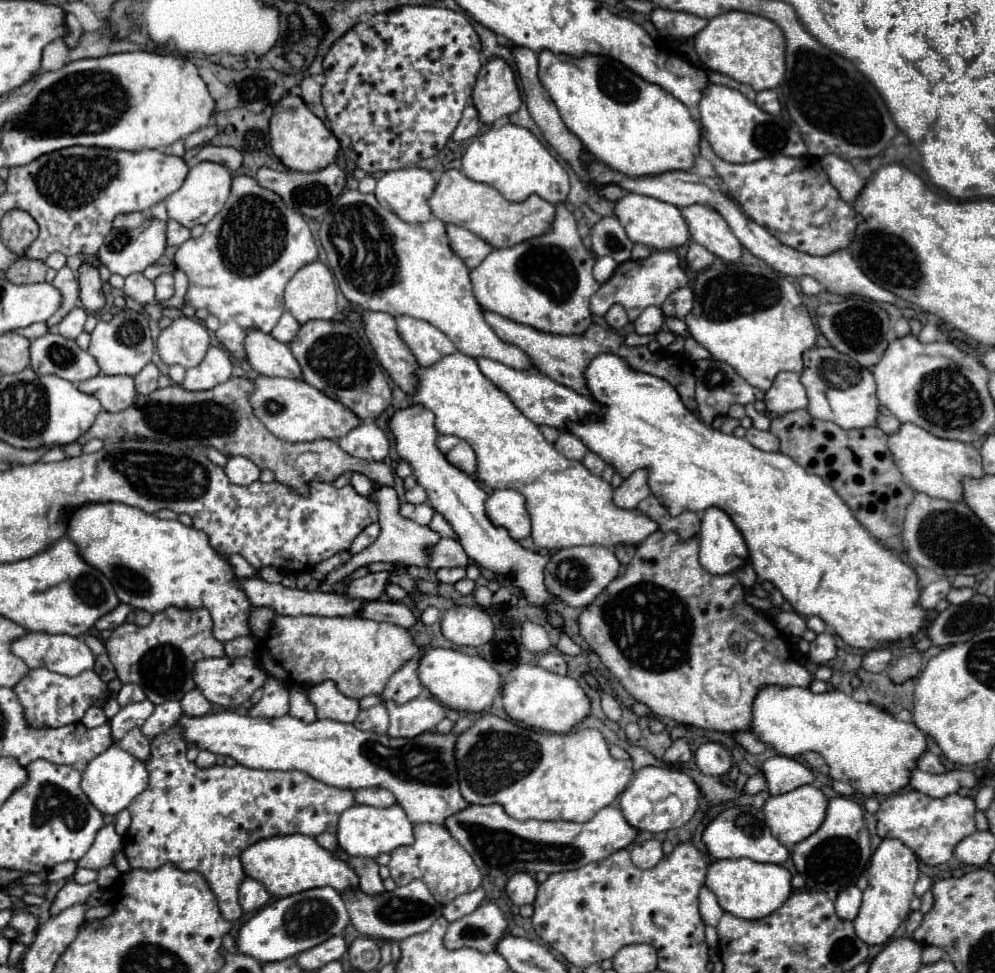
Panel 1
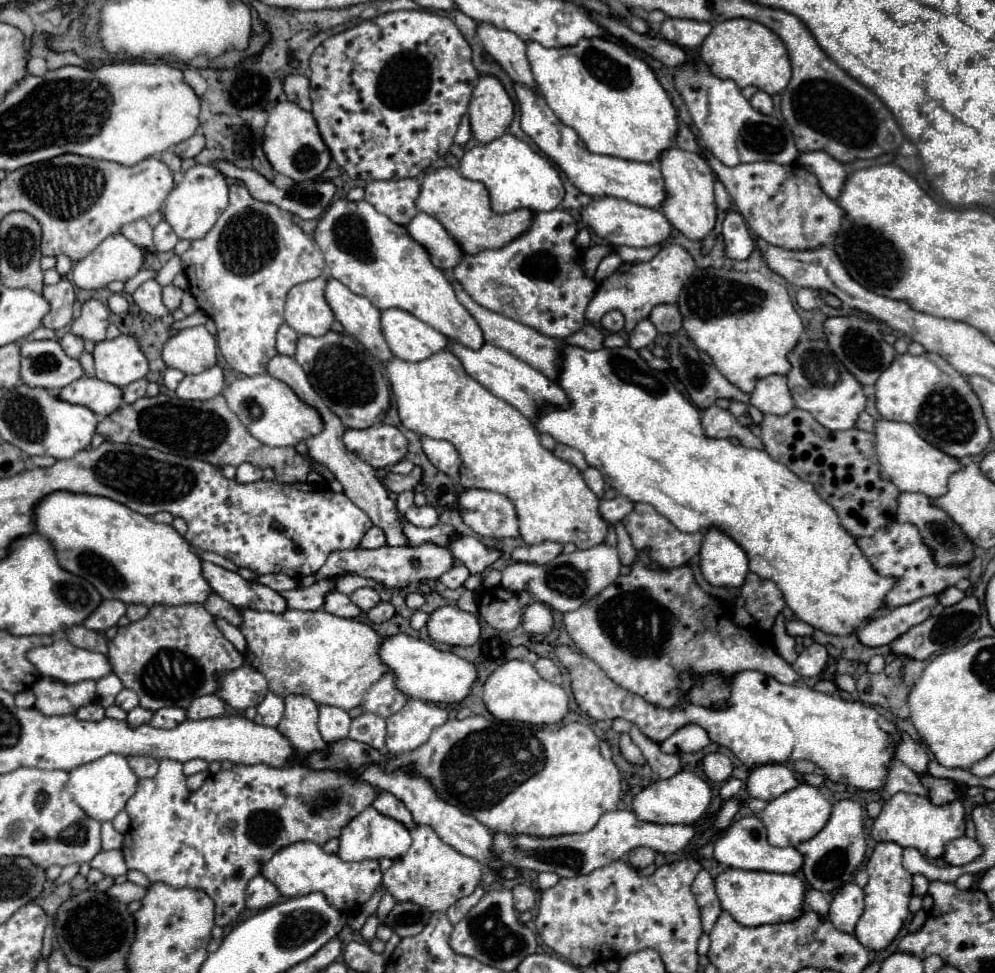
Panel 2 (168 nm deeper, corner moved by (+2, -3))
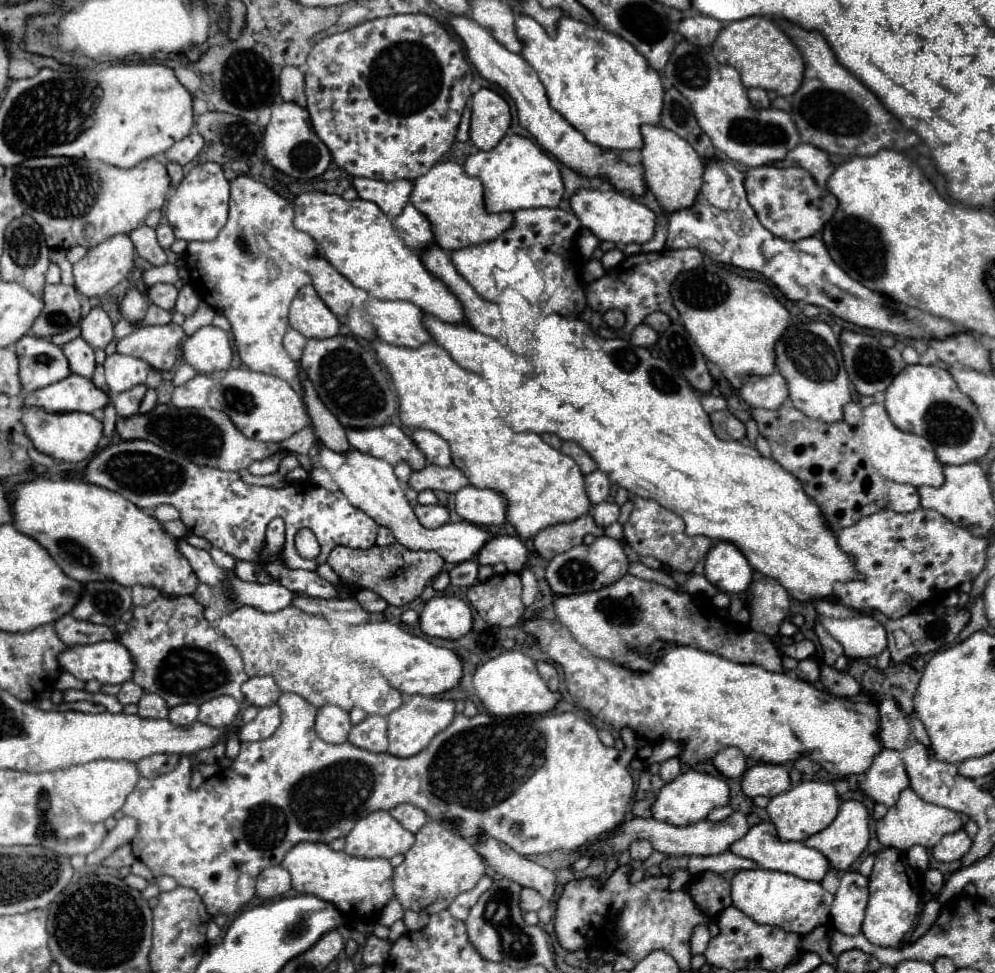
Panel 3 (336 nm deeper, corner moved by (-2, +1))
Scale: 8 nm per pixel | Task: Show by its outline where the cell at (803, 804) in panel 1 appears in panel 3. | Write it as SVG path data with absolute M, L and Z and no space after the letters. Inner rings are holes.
M800 782L798 786L792 786L790 790L774 796L766 808L772 824L778 830L778 836L782 840L806 840L812 834L818 834L820 830L824 830L826 826L830 826L830 822L836 818L838 814L838 794L836 788L830 782Z

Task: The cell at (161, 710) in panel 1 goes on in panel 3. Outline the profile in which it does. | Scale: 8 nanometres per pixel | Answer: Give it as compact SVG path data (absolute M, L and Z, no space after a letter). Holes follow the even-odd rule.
M180 704L170 708L168 720L178 724L178 726L190 726L198 718L198 706L196 704Z

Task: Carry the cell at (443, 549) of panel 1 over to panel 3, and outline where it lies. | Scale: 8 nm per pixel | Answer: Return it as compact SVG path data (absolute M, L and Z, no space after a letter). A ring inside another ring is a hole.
M394 542L390 546L372 546L368 550L336 546L330 552L328 562L332 562L332 568L340 576L342 586L346 586L350 590L350 592L340 592L340 600L346 600L360 590L372 590L372 592L380 594L392 606L404 606L404 604L410 604L412 600L416 600L424 592L426 584L432 578L436 578L444 568L444 560L440 558L440 554L422 552L422 550L414 552L414 550L404 548L398 542Z

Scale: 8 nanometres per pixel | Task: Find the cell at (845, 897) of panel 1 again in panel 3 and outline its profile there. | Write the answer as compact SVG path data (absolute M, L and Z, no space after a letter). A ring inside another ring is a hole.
M844 872L832 904L832 926L848 936L860 932L868 904L868 878L860 872Z

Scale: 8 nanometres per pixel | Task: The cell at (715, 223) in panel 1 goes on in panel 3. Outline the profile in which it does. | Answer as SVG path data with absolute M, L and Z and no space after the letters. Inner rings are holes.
M644 124L640 132L644 138L644 146L640 152L642 152L646 186L652 190L652 194L658 198L658 202L664 206L666 212L692 206L696 194L700 192L700 182L704 174L702 158L696 154L696 150L692 150L692 146L688 146L688 142L684 142L684 138L672 134L672 130L664 130L664 126Z

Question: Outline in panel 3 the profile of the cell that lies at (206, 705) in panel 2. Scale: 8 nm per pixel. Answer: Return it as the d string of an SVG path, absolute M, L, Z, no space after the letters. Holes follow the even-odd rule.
M218 696L200 706L198 720L212 728L228 728L234 724L240 704L232 696Z

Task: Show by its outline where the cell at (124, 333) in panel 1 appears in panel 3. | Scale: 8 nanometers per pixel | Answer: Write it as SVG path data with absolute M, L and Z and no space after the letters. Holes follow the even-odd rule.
M112 354L104 362L106 384L112 394L126 392L138 384L144 384L148 376L148 364L140 358L126 354Z

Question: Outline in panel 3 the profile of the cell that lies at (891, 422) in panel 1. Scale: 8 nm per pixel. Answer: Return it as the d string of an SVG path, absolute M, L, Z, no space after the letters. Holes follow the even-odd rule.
M848 402L848 404L844 406L844 420L846 420L850 426L854 426L854 424L860 420L860 414L862 414L862 410L860 410L858 404Z

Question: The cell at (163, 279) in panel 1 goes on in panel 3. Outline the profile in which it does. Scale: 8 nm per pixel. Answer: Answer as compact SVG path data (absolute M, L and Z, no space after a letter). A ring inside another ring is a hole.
M186 284L186 286L180 290L180 294L178 294L176 310L182 312L184 316L192 316L192 314L198 310L200 304L202 304L202 298L196 294L196 290L194 290L190 284Z

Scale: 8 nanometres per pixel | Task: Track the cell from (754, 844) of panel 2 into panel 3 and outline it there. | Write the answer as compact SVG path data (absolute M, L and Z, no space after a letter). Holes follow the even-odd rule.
M762 822L750 828L750 832L740 838L738 842L732 844L730 848L734 854L744 856L754 860L760 868L766 870L778 870L778 872L786 872L786 874L794 874L802 880L814 880L814 882L822 882L822 878L826 876L826 872L830 870L830 862L828 858L824 858L824 854L820 854L814 848L804 846L804 842L782 842L776 834L776 828L772 826L772 822Z

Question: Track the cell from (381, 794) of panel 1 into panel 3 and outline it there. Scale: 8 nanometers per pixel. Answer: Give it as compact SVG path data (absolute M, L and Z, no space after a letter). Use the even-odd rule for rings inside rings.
M400 804L400 806L396 806L394 810L390 810L390 814L392 814L406 830L410 830L412 834L416 834L416 832L428 822L428 816L426 816L420 808L416 808L416 806L412 806L412 804Z

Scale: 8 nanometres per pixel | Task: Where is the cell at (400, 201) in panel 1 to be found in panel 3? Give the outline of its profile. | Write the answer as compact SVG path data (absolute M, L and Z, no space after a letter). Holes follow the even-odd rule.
M352 178L352 188L358 192L358 198L374 202L388 218L396 218L406 206L412 182L410 180L368 180L368 178Z

